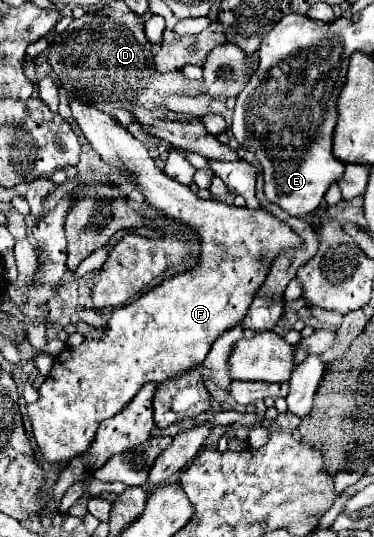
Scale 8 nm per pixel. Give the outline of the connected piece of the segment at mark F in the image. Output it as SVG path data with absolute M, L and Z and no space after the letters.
M71 101L69 105L73 111L73 117L79 123L79 129L83 131L85 139L93 145L93 149L99 153L99 157L111 167L117 167L121 173L125 173L129 181L133 181L135 187L143 193L145 201L151 207L155 207L163 217L179 221L185 227L191 227L195 231L195 237L201 243L201 255L193 269L183 271L175 277L169 277L157 287L153 287L149 293L145 293L141 299L113 309L111 319L107 323L107 335L103 339L99 341L85 339L79 347L65 347L55 357L51 373L47 375L45 383L39 387L39 401L27 405L27 415L33 427L33 435L47 463L69 463L73 457L87 453L101 421L111 419L121 409L125 409L145 383L149 381L161 383L161 381L173 379L179 373L189 371L195 365L203 363L213 341L221 333L229 331L231 327L243 321L255 293L263 285L279 251L295 249L303 243L301 237L293 233L287 223L279 221L265 209L231 207L217 199L209 199L209 201L199 199L187 185L181 185L171 177L167 177L155 165L155 159L151 159L147 147L139 139L135 139L125 127L115 123L115 117L101 113L91 105L83 105L81 101Z

